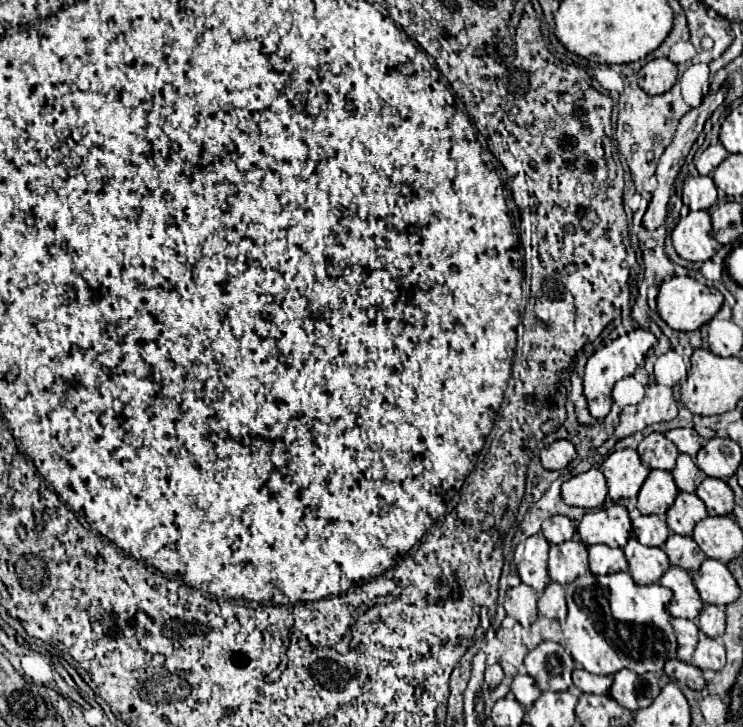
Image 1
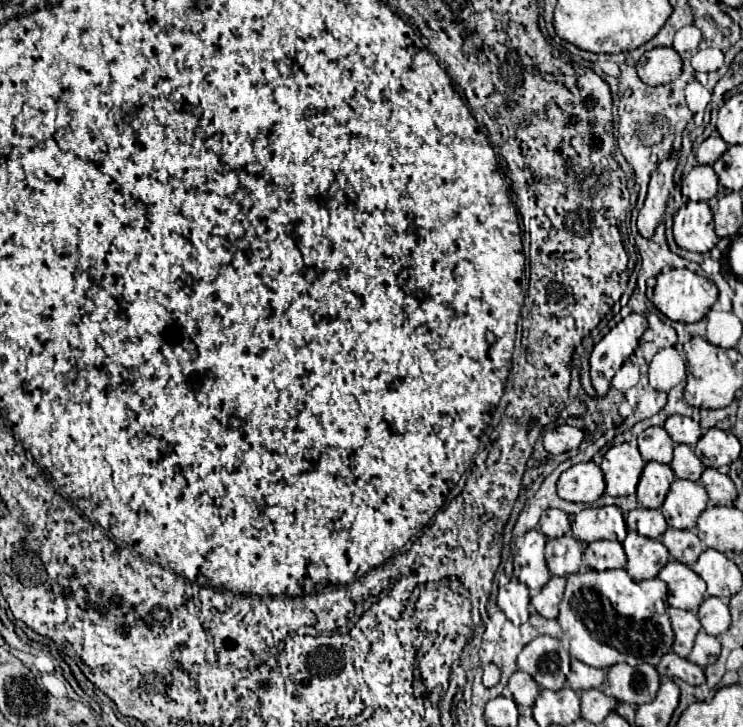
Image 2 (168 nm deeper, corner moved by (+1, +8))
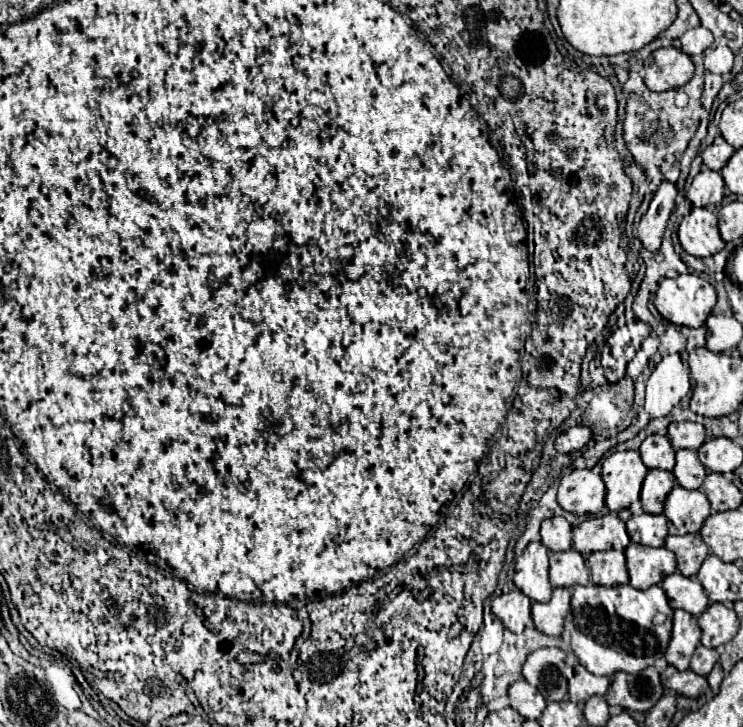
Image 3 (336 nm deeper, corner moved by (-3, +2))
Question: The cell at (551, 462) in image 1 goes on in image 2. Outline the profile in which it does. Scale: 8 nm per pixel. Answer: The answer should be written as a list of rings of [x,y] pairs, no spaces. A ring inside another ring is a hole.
[[[564,424],[544,434],[544,448],[548,454],[562,454],[562,452],[578,448],[582,438],[584,438],[582,430]]]

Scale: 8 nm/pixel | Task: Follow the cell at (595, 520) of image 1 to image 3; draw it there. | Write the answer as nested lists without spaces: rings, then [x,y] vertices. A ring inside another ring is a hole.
[[[612,512],[606,516],[592,516],[584,520],[574,528],[572,534],[572,548],[582,556],[598,550],[624,550],[630,544],[624,522]]]

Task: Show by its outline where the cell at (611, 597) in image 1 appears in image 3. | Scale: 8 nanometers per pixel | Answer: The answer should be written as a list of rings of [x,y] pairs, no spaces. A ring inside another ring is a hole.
[[[574,586],[570,616],[566,630],[570,630],[572,652],[580,664],[596,676],[612,676],[614,672],[640,672],[654,666],[668,648],[672,632],[672,608],[660,586],[636,590],[626,586]]]

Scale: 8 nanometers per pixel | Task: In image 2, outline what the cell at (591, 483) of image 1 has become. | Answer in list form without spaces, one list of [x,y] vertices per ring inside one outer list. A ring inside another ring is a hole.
[[[594,462],[570,466],[558,480],[558,496],[568,502],[592,504],[604,494],[604,488],[604,474]]]

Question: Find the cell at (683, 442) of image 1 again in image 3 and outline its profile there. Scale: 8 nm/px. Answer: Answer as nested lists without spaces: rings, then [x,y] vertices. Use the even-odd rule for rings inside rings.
[[[672,422],[668,426],[668,438],[674,448],[698,450],[706,438],[706,430],[698,422]]]

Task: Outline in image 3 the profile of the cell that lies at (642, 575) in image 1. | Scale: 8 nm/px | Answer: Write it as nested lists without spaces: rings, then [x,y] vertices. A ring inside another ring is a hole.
[[[632,542],[626,548],[626,566],[630,584],[638,590],[646,590],[654,584],[660,584],[664,576],[676,572],[676,558],[664,546],[650,548]]]

